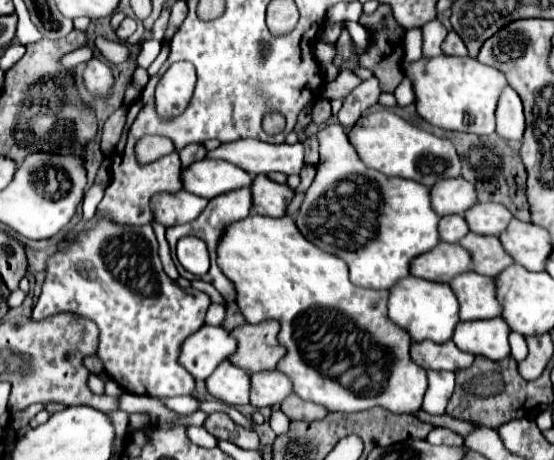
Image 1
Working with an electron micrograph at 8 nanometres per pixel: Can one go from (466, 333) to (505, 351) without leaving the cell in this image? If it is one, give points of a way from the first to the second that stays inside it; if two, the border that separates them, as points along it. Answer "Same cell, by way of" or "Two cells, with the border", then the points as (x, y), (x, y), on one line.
Same cell, by way of (482, 332)

